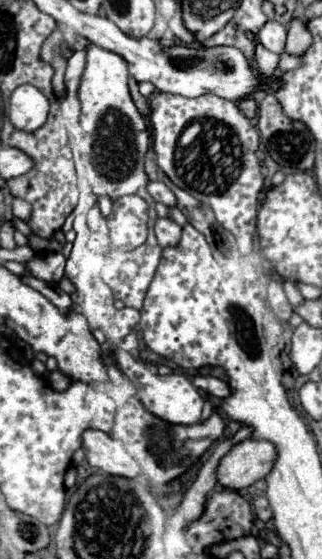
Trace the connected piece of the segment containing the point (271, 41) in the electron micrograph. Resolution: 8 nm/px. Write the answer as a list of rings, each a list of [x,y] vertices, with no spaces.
[[[269,20],[259,32],[259,44],[275,54],[281,54],[285,50],[285,38],[287,38],[287,28],[275,20]]]

